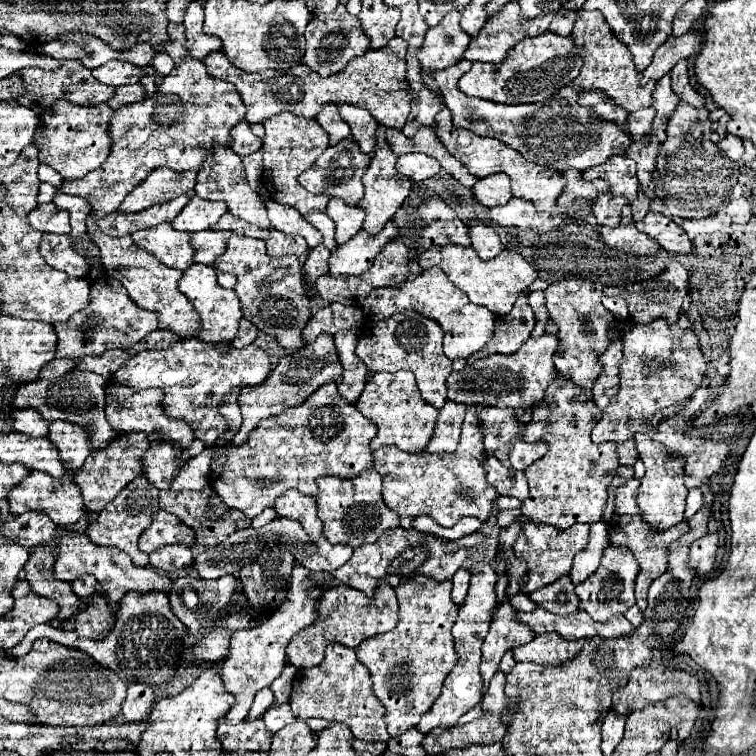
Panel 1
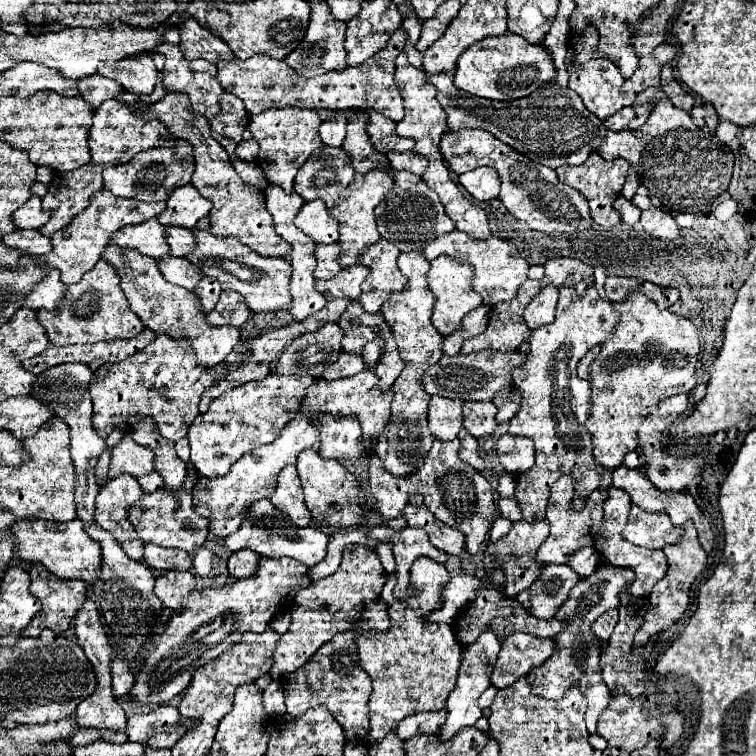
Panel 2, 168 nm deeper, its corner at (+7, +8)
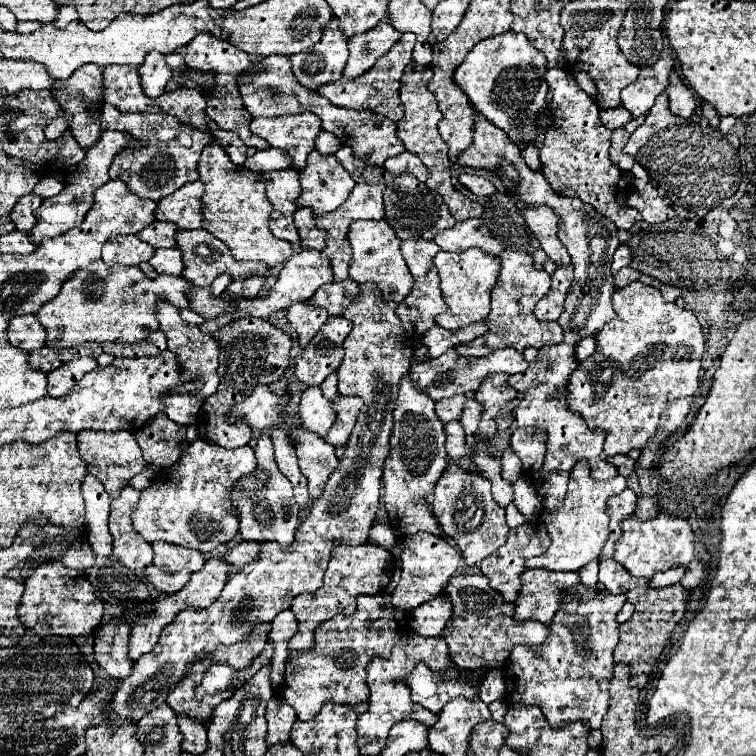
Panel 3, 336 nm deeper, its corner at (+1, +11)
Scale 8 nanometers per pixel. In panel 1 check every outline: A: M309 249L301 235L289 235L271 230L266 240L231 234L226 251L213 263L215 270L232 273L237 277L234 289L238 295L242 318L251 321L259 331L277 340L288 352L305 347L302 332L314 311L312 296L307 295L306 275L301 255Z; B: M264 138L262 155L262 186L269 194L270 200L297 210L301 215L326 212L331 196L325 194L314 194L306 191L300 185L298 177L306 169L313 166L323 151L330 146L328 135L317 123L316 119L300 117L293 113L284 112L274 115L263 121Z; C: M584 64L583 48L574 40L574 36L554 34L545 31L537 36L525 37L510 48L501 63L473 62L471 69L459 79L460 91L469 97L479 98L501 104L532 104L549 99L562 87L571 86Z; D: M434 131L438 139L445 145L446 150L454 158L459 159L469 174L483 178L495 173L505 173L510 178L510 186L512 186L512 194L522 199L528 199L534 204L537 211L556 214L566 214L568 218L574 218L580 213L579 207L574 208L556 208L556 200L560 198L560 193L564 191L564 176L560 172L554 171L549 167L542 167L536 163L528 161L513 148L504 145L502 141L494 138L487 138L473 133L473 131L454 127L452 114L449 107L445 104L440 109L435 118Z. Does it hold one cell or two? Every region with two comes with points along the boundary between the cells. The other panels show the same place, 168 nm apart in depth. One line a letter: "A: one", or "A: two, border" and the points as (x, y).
A: two, border (265, 240), (265, 250), (269, 255), (280, 256), (292, 253), (298, 257)
B: one
C: one
D: one

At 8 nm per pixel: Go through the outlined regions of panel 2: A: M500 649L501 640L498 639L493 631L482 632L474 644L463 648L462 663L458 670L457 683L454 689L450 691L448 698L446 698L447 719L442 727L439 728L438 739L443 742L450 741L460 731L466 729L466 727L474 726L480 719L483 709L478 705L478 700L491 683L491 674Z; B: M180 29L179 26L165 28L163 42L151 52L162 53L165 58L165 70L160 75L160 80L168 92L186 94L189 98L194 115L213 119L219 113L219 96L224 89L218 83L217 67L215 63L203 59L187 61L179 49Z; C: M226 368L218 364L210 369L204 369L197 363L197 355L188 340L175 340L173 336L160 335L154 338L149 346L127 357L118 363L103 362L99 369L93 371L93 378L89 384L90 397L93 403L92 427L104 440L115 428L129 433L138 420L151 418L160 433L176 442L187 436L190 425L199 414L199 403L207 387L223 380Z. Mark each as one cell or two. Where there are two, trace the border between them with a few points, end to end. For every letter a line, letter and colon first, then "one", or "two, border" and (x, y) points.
A: one
B: one
C: one

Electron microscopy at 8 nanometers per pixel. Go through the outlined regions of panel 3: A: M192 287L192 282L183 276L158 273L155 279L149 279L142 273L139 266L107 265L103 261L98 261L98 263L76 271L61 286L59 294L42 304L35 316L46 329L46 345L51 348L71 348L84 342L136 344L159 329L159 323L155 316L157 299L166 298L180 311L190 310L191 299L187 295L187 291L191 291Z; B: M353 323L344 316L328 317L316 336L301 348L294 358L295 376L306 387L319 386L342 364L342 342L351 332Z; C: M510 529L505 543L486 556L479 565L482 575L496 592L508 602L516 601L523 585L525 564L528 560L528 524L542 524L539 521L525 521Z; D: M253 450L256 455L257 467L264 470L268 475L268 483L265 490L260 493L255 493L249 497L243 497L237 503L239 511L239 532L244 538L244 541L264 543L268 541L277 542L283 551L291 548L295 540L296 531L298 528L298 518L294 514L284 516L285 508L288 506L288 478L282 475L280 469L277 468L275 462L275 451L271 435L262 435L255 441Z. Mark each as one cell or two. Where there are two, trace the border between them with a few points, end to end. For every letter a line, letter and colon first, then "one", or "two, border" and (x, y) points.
A: one
B: one
C: one
D: one

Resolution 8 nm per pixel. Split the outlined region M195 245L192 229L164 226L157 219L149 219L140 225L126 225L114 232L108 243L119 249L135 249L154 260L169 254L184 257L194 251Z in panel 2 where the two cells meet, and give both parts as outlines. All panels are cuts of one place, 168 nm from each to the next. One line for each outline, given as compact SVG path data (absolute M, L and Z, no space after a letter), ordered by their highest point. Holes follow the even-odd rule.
M149 219L140 225L126 225L112 234L108 246L119 249L135 249L141 255L156 259L169 255L165 229L157 219Z
M167 226L165 229L166 243L169 244L169 254L174 257L184 257L194 251L196 238L192 229Z

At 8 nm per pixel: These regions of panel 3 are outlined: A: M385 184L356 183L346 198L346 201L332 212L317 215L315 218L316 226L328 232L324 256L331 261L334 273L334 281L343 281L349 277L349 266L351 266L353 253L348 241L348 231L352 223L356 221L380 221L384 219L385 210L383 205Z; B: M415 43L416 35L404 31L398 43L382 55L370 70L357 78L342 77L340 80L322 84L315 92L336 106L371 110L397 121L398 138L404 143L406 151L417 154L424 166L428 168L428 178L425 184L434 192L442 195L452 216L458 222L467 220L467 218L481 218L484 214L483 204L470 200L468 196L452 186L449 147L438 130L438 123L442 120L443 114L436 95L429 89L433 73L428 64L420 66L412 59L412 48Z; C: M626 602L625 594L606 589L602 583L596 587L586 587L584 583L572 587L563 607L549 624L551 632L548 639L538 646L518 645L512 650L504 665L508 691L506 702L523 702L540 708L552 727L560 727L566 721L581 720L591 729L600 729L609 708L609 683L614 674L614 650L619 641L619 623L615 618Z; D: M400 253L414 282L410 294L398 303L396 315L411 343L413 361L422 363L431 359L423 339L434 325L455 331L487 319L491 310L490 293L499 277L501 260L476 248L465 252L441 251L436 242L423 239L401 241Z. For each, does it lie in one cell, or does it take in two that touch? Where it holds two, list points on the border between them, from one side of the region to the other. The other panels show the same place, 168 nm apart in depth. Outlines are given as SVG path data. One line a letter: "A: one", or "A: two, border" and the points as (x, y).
A: one
B: two, border (412, 60), (405, 66), (399, 80), (398, 95), (404, 113), (398, 121)
C: one
D: two, border (440, 250), (431, 260), (438, 274), (440, 293), (446, 305), (436, 318), (437, 324)

